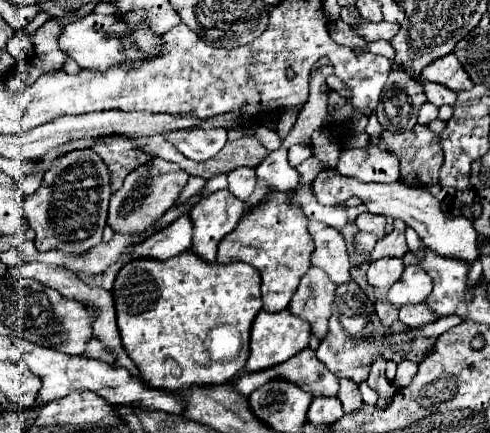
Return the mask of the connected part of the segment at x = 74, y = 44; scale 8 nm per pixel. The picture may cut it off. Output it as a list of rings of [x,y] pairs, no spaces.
[[[89,14],[83,20],[77,20],[69,26],[61,26],[59,46],[67,52],[81,68],[93,72],[105,72],[119,64],[133,64],[147,60],[159,54],[159,34],[151,32],[149,28],[137,28],[129,32],[127,24],[117,16],[103,16],[103,14]]]

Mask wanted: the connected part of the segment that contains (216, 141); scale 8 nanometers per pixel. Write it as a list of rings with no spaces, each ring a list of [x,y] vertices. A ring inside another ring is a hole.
[[[223,128],[187,130],[187,134],[163,134],[163,138],[173,142],[181,154],[195,162],[205,162],[207,158],[213,158],[227,144],[227,132]]]

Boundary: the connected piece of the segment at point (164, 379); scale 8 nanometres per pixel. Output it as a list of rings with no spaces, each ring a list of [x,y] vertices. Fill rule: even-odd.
[[[185,250],[183,254],[169,258],[165,262],[159,260],[131,260],[123,266],[123,270],[117,274],[113,298],[117,308],[117,326],[121,334],[121,342],[133,364],[137,366],[143,382],[149,388],[155,390],[187,390],[191,384],[223,384],[235,378],[247,358],[249,358],[249,336],[251,336],[251,324],[255,316],[261,310],[261,278],[259,270],[255,266],[247,266],[245,262],[233,262],[227,266],[207,264],[191,250]],[[231,324],[241,332],[241,350],[231,360],[213,362],[209,354],[205,354],[205,338],[211,328]]]

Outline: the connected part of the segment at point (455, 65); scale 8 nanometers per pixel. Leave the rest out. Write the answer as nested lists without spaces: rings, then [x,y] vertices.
[[[447,54],[447,58],[441,58],[439,62],[427,66],[427,70],[423,70],[423,78],[427,82],[443,84],[445,88],[449,88],[453,92],[473,88],[473,82],[471,82],[469,74],[463,70],[463,66],[455,58],[455,54]]]

